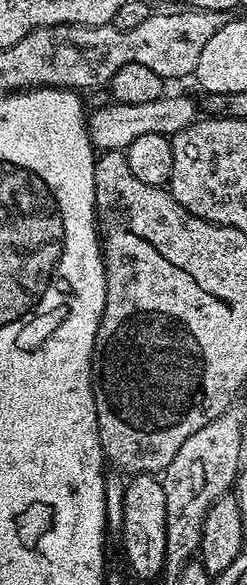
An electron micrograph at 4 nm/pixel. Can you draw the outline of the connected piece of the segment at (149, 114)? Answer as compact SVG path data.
M166 94L155 102L142 102L139 106L108 102L102 108L97 108L88 113L87 127L89 136L93 140L94 149L101 152L119 152L131 146L139 134L163 134L170 138L187 126L191 126L198 119L199 108L185 96L172 96Z

